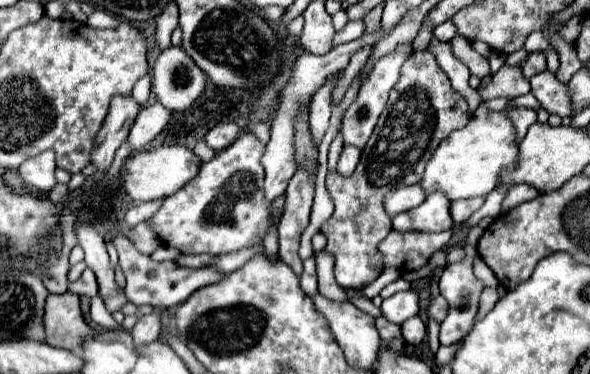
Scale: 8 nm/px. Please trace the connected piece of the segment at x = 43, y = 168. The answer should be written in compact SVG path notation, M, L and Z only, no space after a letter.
M43 151L35 157L29 157L19 169L17 173L21 175L21 179L25 181L27 187L37 189L37 191L51 191L57 181L53 177L55 173L55 155L53 151Z

